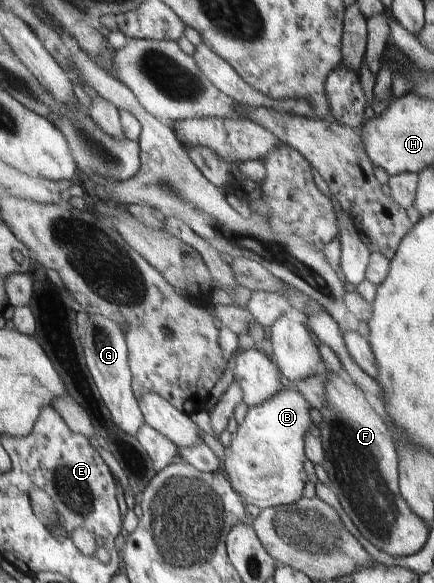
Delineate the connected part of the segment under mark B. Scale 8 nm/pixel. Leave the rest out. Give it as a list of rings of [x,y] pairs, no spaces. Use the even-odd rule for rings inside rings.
[[[290,385],[264,404],[248,408],[239,429],[231,435],[230,444],[225,451],[226,458],[222,462],[222,470],[231,480],[238,494],[242,495],[245,504],[255,504],[264,510],[297,503],[304,496],[304,488],[308,482],[305,438],[314,425],[310,416],[310,406],[311,404],[298,388]]]

